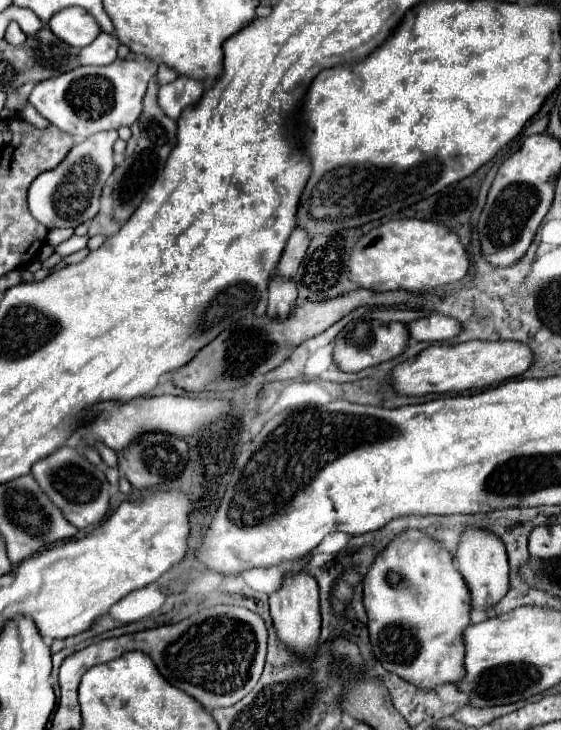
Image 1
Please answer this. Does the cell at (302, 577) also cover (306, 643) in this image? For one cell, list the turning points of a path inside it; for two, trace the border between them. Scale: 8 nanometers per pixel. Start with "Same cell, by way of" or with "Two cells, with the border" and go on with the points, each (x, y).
Same cell, by way of (309, 629)

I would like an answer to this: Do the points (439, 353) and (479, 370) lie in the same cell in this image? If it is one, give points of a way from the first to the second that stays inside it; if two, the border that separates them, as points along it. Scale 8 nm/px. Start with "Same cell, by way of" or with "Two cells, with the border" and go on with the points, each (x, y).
Same cell, by way of (470, 371)

